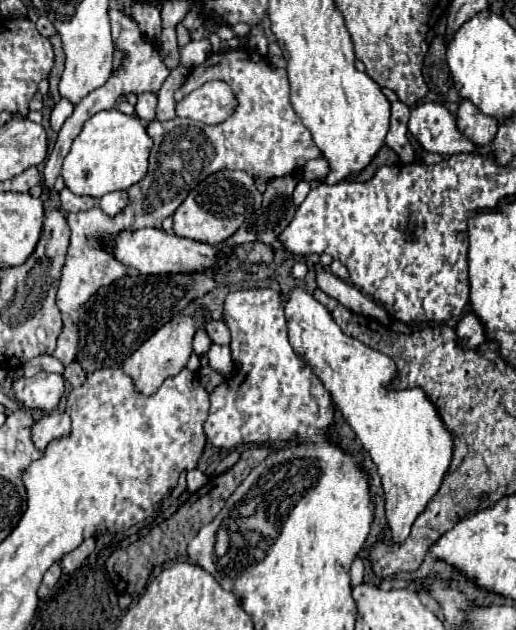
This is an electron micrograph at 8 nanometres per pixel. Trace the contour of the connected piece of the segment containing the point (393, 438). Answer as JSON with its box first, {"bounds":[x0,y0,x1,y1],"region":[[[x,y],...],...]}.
{"bounds":[285,288,451,542],"region":[[[303,288],[291,292],[285,302],[285,318],[295,354],[309,364],[313,374],[323,382],[333,404],[341,410],[363,448],[373,458],[385,490],[391,538],[403,542],[409,536],[411,524],[423,512],[423,506],[427,506],[435,490],[439,490],[439,482],[451,464],[451,432],[447,432],[439,412],[423,390],[389,390],[387,384],[395,378],[395,362],[363,342],[345,336],[325,306],[309,292]]]}

